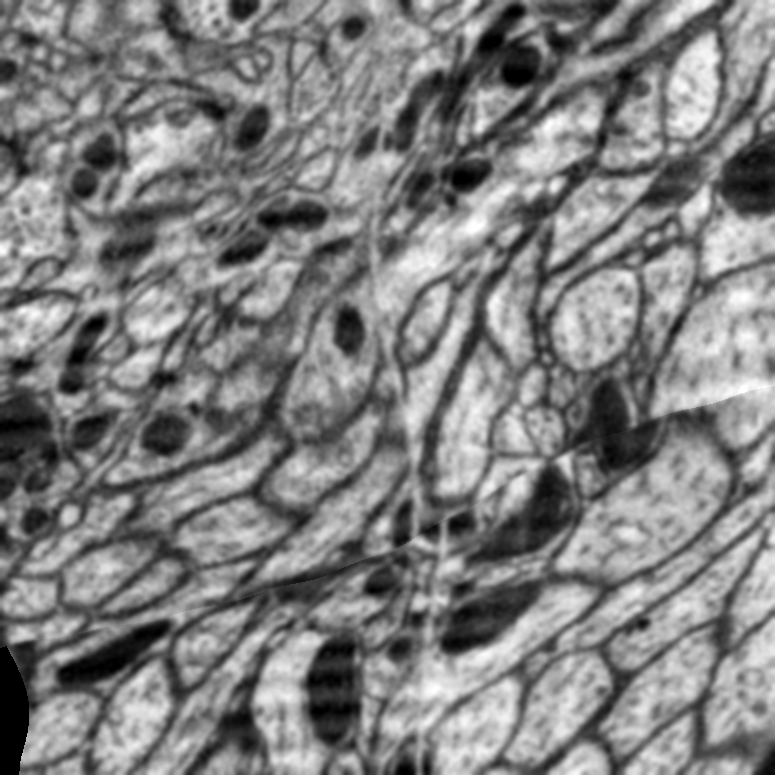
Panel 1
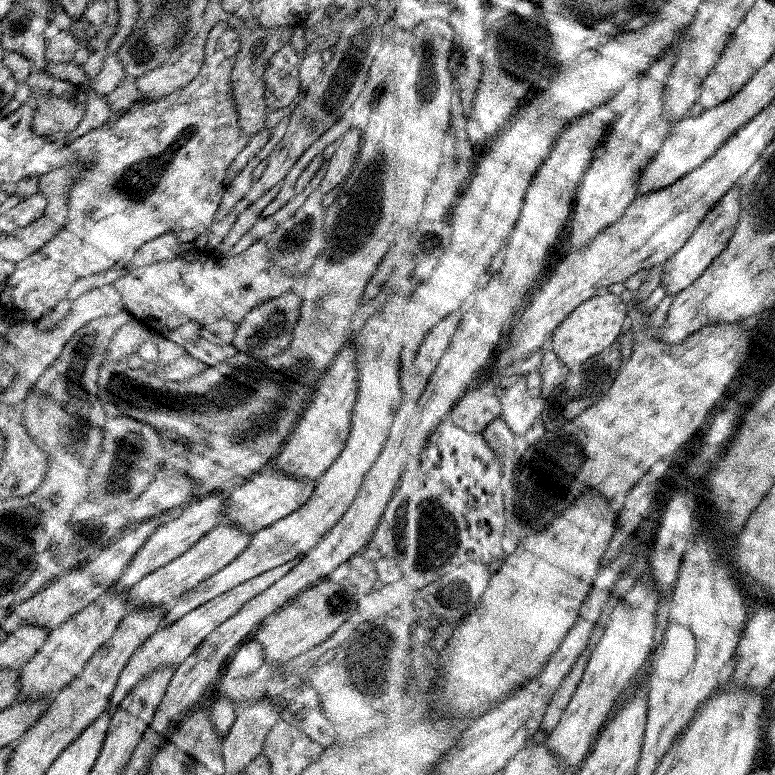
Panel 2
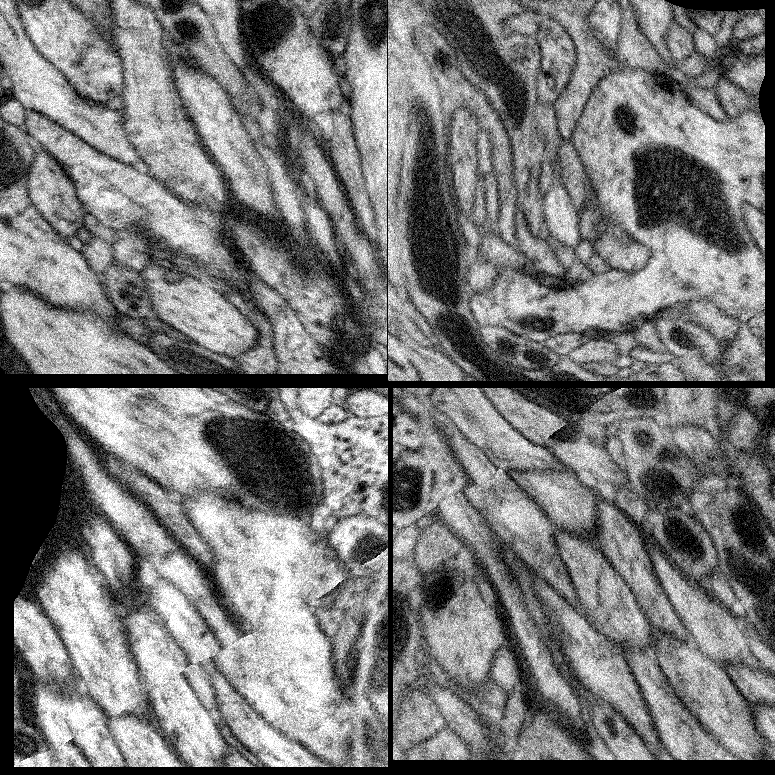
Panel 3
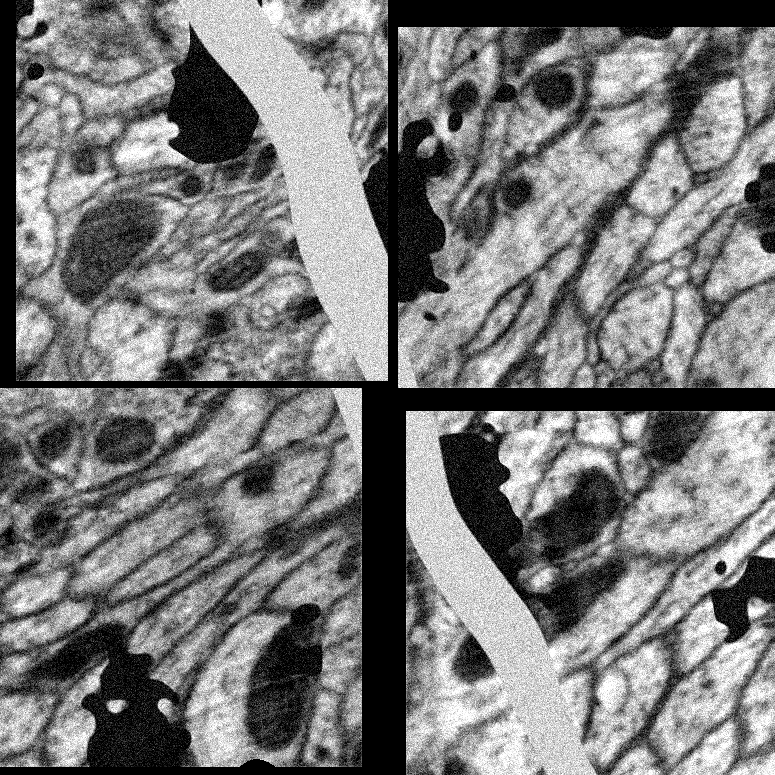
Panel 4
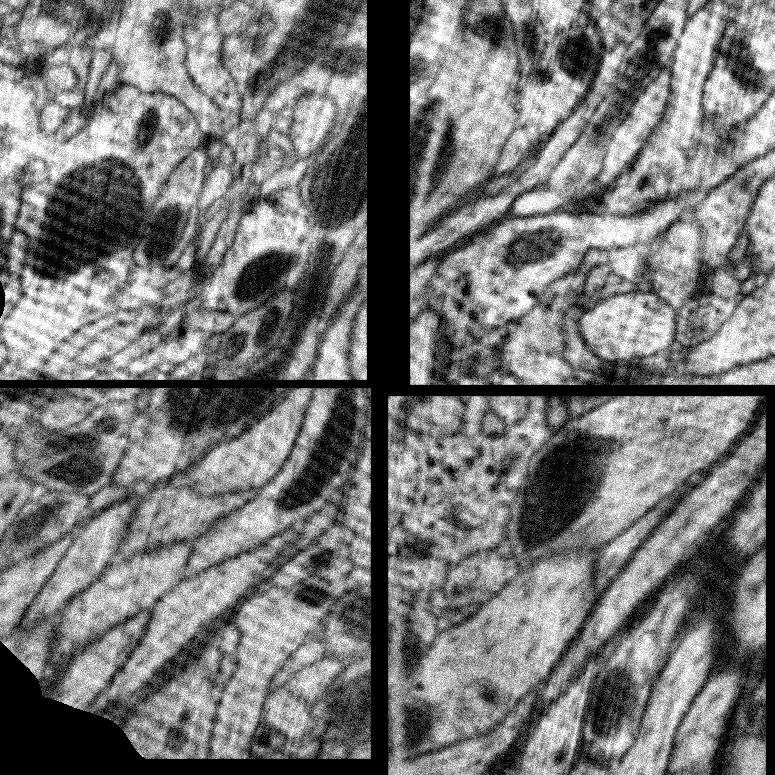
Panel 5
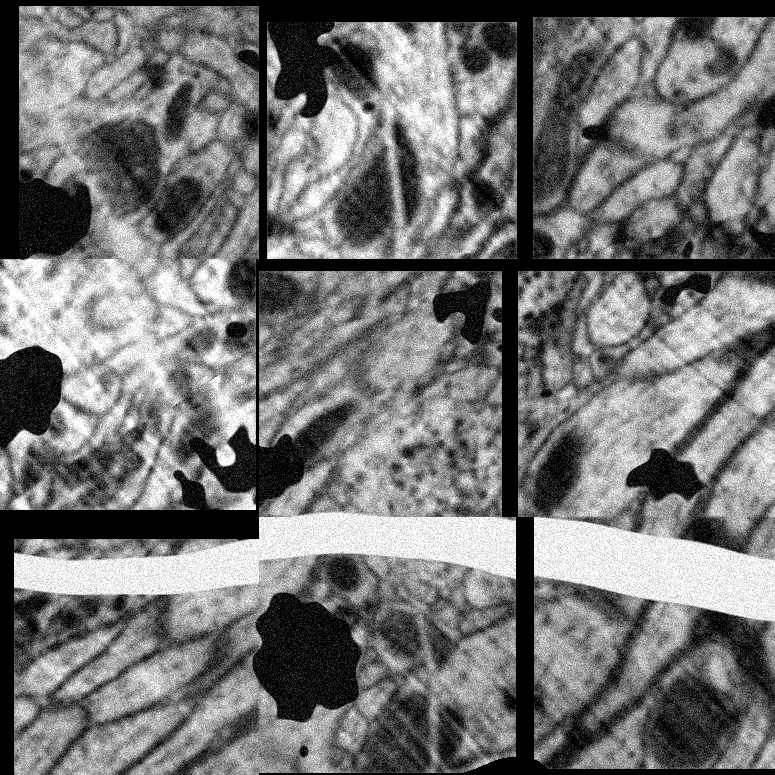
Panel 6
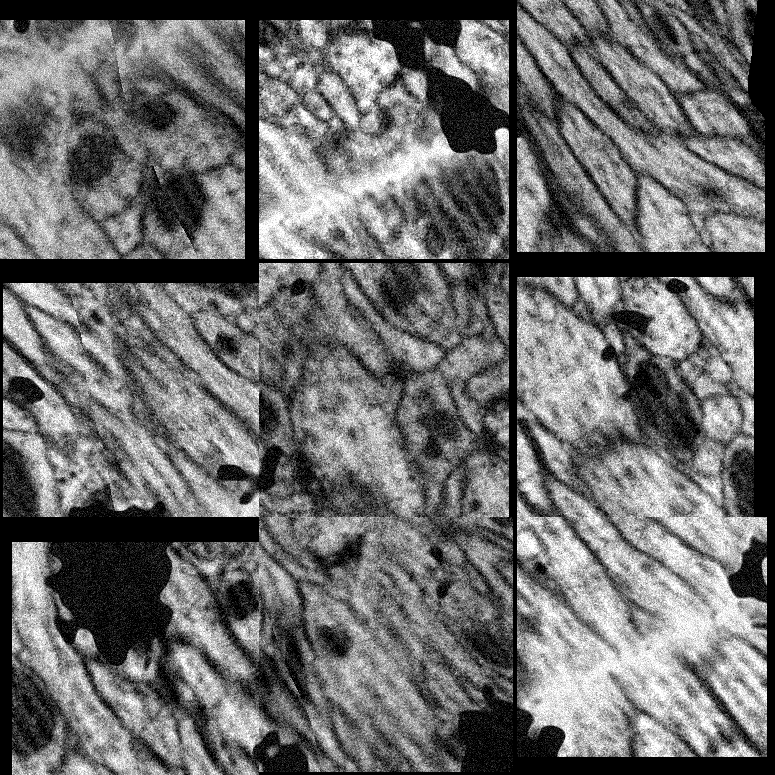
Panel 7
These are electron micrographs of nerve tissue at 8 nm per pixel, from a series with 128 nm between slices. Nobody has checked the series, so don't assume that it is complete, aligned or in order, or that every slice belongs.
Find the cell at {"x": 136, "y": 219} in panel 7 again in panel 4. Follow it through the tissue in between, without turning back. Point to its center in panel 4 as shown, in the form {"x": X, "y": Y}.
{"x": 324, "y": 753}

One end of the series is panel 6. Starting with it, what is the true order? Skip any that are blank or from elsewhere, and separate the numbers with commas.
6, 5, 3, 2, 7, 1, 4

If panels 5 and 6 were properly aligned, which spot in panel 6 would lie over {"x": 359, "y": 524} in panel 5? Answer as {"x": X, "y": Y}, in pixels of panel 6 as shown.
{"x": 355, "y": 493}

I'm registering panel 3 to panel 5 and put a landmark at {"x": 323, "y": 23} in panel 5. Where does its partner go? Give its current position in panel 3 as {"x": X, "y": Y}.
{"x": 457, "y": 23}

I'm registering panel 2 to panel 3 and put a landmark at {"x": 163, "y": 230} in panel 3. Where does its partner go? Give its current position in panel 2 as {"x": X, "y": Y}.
{"x": 622, "y": 255}

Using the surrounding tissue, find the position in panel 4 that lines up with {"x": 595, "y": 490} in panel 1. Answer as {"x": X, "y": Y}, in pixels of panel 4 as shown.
{"x": 643, "y": 478}

